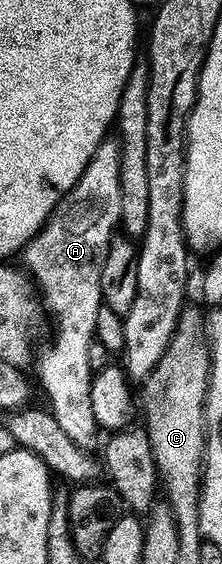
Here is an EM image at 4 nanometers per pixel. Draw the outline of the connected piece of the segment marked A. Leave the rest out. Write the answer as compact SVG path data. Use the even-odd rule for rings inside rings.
M105 139L100 142L100 146L97 147L96 153L90 159L90 163L82 171L82 175L78 179L78 183L74 183L74 187L69 193L61 196L59 203L56 204L56 209L48 216L48 222L40 228L40 232L24 246L22 250L22 258L24 257L23 268L30 274L35 288L42 294L42 305L45 310L48 309L52 312L52 317L56 320L56 334L52 337L52 346L45 351L40 357L40 381L44 384L44 389L48 392L47 404L50 406L50 411L54 415L54 419L58 423L58 427L62 427L62 431L66 431L66 435L72 442L78 447L87 449L89 451L95 450L96 445L96 433L98 434L98 426L94 417L94 410L91 406L91 383L93 379L94 371L90 367L90 358L87 357L86 351L90 351L90 343L96 336L95 329L95 316L98 315L98 311L102 304L100 300L100 280L102 279L102 263L106 263L106 255L108 254L108 248L112 246L114 240L114 234L117 232L120 225L120 212L122 211L122 187L120 186L120 143L116 139Z

